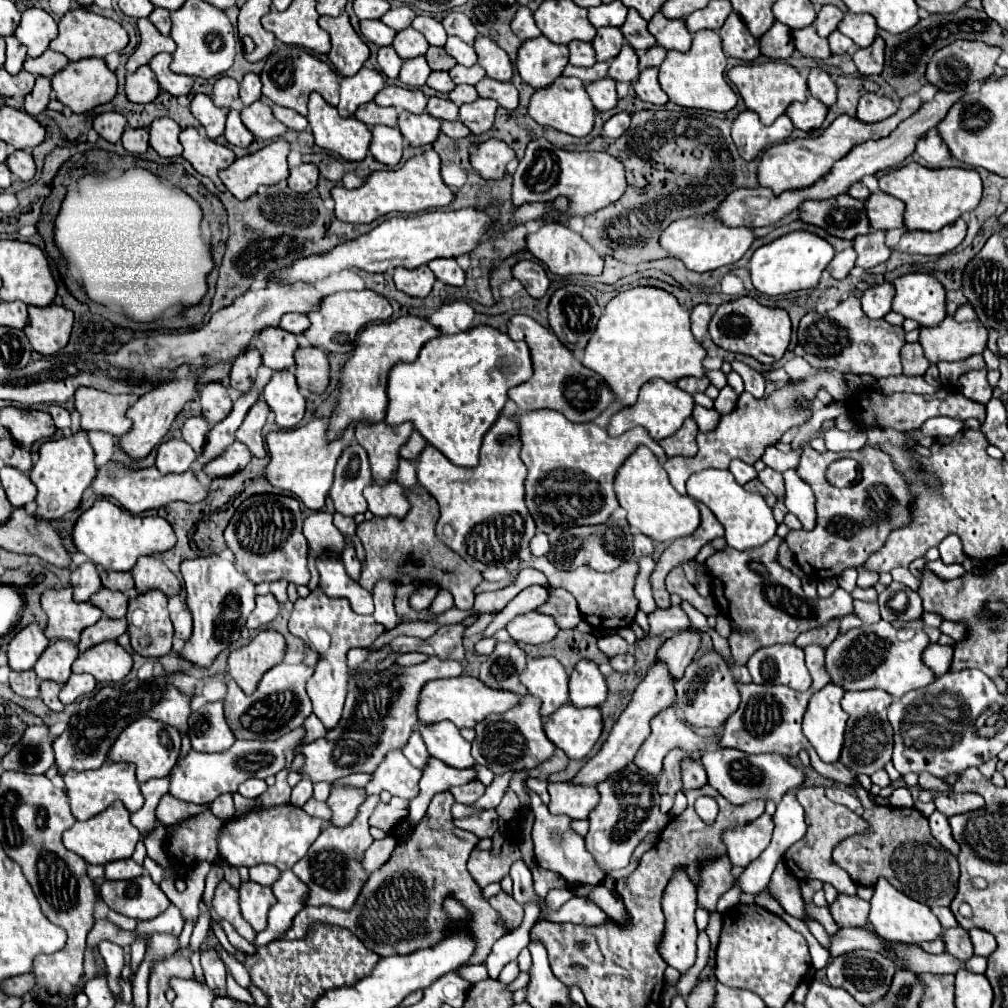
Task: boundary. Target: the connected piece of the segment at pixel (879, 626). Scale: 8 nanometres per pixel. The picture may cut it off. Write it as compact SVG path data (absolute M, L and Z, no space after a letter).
M922 617L906 623L902 629L894 629L890 623L880 621L874 625L860 625L840 633L828 647L824 667L830 675L830 683L840 685L846 691L884 689L892 697L902 697L908 691L922 689L934 681L934 673L922 665L922 649L930 643L922 627Z

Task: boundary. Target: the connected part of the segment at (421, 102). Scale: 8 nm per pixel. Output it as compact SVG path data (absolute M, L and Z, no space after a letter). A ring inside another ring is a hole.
M388 85L376 95L374 103L380 107L396 107L396 109L404 109L408 113L420 115L420 113L424 113L426 97L418 89L404 89L404 87Z

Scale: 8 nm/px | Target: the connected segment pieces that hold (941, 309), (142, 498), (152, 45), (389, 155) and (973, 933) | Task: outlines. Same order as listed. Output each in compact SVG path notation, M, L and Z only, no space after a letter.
M908 273L908 275L898 277L894 281L894 287L896 287L896 297L894 297L892 309L904 315L906 319L914 319L922 327L930 327L930 325L938 325L948 315L946 313L946 289L936 277L928 273Z
M112 461L98 469L98 475L94 479L92 489L98 495L114 497L130 513L142 513L142 511L148 511L148 509L164 507L172 501L198 503L198 501L206 499L206 495L208 495L208 487L202 485L192 471L186 471L182 475L174 475L174 473L172 475L162 475L162 473L158 473L156 467L136 469L132 465L120 465L120 463L112 463Z
M138 19L138 31L140 31L140 45L132 53L132 57L126 63L126 69L134 73L138 67L148 65L150 59L158 53L174 53L176 43L172 37L162 35L148 19Z
M374 127L372 129L372 143L370 143L370 153L374 155L376 161L394 167L400 163L402 157L402 149L404 149L404 139L398 133L396 127Z
M970 929L968 931L970 937L972 937L972 943L974 943L974 955L982 955L982 957L988 957L994 949L996 949L996 941L994 937L984 931L984 929Z

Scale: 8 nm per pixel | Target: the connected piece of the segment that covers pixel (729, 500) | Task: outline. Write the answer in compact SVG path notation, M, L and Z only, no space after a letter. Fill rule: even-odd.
M706 469L702 473L694 473L686 481L688 495L700 503L704 503L714 517L722 523L726 535L726 543L732 549L744 551L750 547L760 547L766 541L770 541L776 535L776 521L772 517L772 509L766 505L764 497L760 493L748 493L744 487L740 487L730 471L720 471L720 469Z

